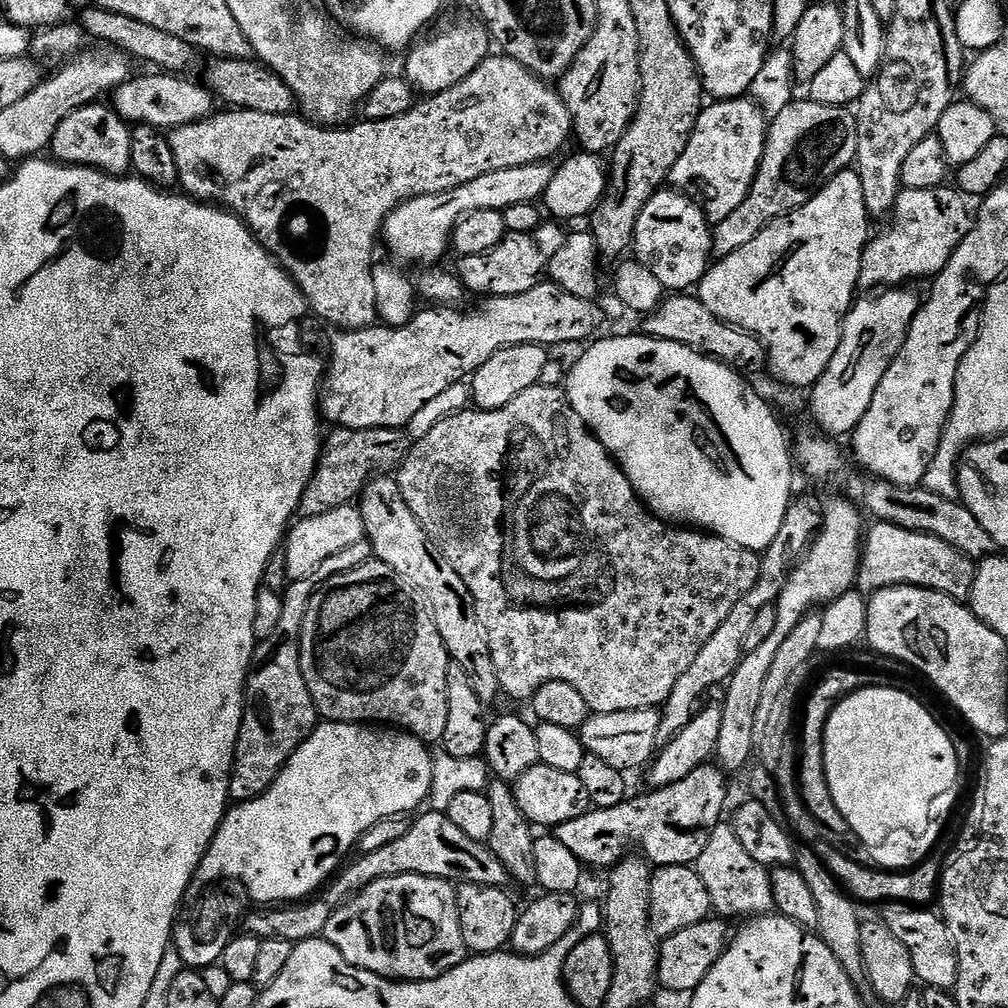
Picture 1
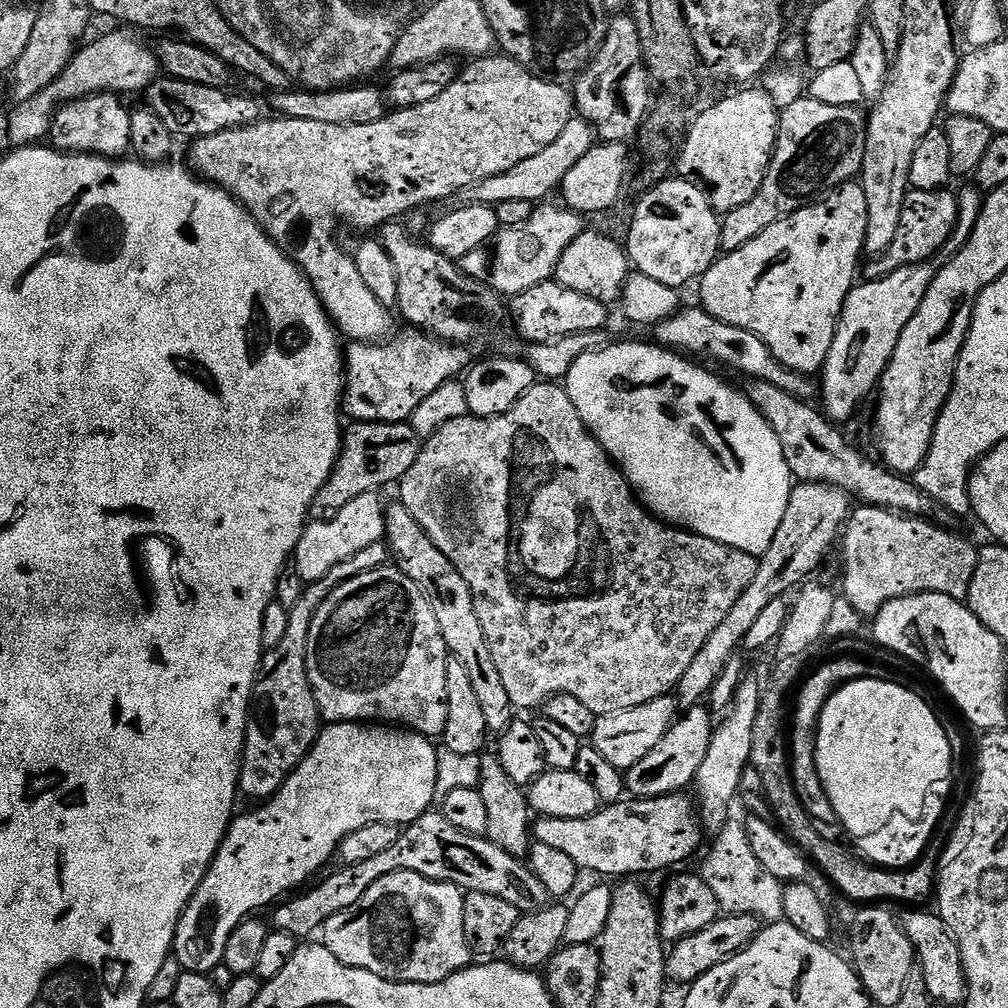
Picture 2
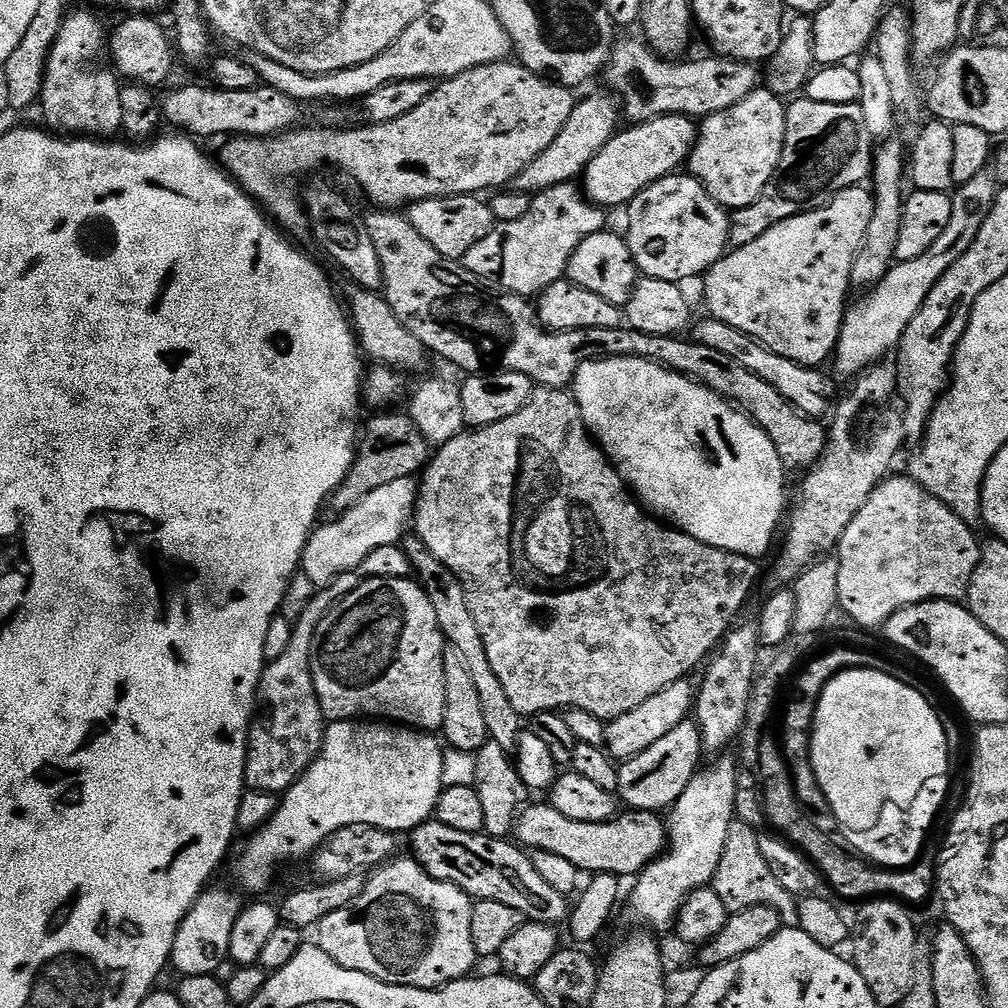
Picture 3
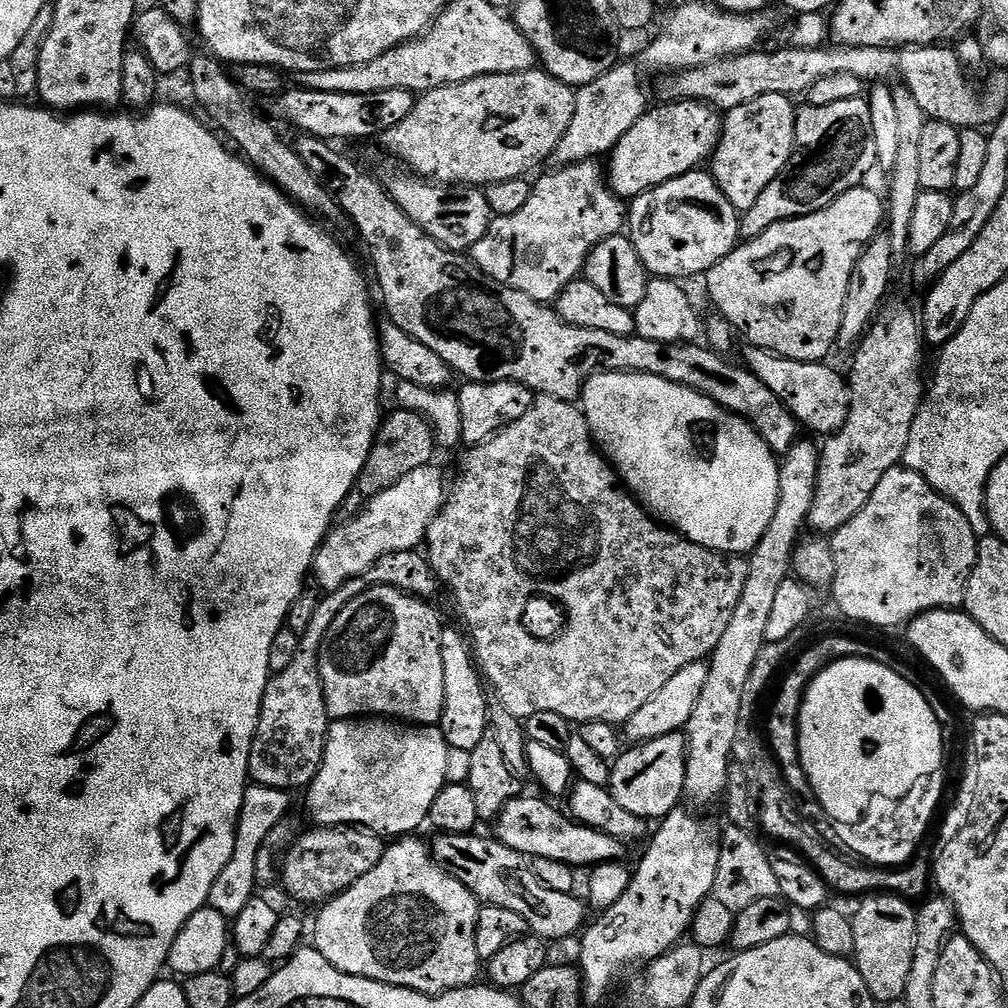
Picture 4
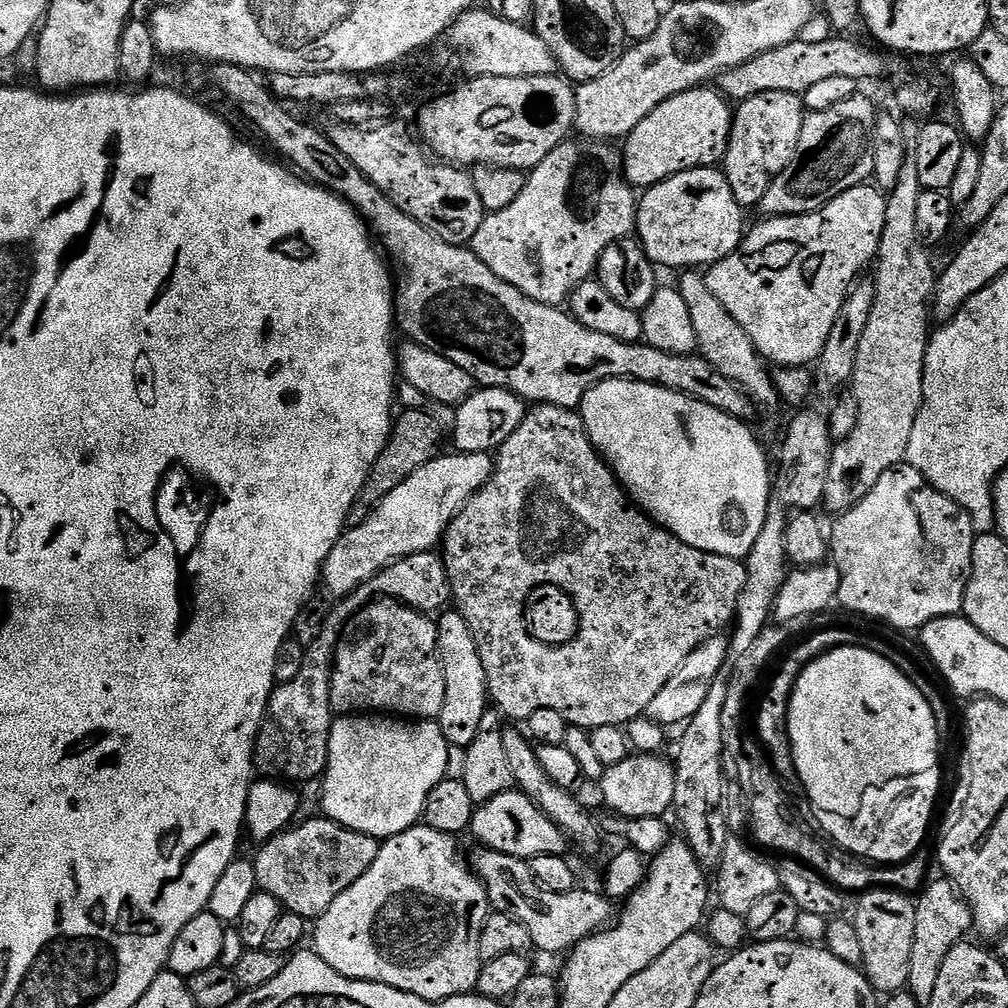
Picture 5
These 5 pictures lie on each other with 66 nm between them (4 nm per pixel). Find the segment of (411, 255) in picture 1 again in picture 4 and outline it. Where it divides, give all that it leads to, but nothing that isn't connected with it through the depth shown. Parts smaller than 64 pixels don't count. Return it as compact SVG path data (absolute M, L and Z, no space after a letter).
M617 63L615 68L602 74L602 78L576 92L574 118L570 118L570 130L566 130L562 142L558 142L554 153L555 163L567 166L607 157L622 134L626 134L626 130L630 130L634 122L644 116L649 104L639 70L632 64Z

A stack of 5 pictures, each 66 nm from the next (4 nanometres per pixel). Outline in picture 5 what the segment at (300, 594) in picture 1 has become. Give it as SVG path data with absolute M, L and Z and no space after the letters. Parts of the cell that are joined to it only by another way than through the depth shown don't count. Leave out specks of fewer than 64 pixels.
M433 550L395 560L393 564L381 570L373 580L367 580L351 596L337 603L336 608L326 618L317 640L306 648L298 678L285 684L277 684L268 699L268 711L265 712L264 722L256 735L254 749L254 768L261 777L277 782L291 782L293 785L300 784L303 780L319 781L323 777L328 765L330 730L334 719L330 702L330 682L336 643L340 641L344 625L365 604L377 598L399 600L400 603L425 614L436 614L447 609L452 600L452 587L443 555Z

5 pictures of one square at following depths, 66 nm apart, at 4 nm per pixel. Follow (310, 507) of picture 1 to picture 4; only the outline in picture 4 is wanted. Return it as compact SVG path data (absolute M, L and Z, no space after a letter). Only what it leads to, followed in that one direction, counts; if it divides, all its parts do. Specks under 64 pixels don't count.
M395 410L383 417L380 422L380 428L376 431L376 441L372 443L372 449L368 455L366 466L362 470L359 480L356 481L356 487L350 490L350 494L342 502L338 513L341 521L352 520L356 515L368 505L382 490L390 490L394 482L406 478L413 470L418 470L422 466L433 463L432 455L438 452L438 445L432 427L413 412Z

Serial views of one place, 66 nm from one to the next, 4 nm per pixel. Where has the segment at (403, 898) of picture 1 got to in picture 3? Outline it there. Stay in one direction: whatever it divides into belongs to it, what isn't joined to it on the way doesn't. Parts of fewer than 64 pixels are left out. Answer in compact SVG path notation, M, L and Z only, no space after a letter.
M411 858L400 859L393 859L391 862L385 863L379 870L373 871L367 877L362 894L358 894L358 898L350 907L334 910L334 914L327 916L318 925L318 933L320 932L319 948L326 954L330 954L330 958L334 958L334 962L338 966L346 966L346 970L358 970L362 974L370 974L387 984L410 986L411 988L440 988L443 984L463 980L475 969L472 967L478 963L478 957L474 950L474 938L470 938L470 918L472 917L472 905L474 903L472 897L468 896L458 886L454 886L450 882L435 880L430 874L426 874L424 867L417 860Z

